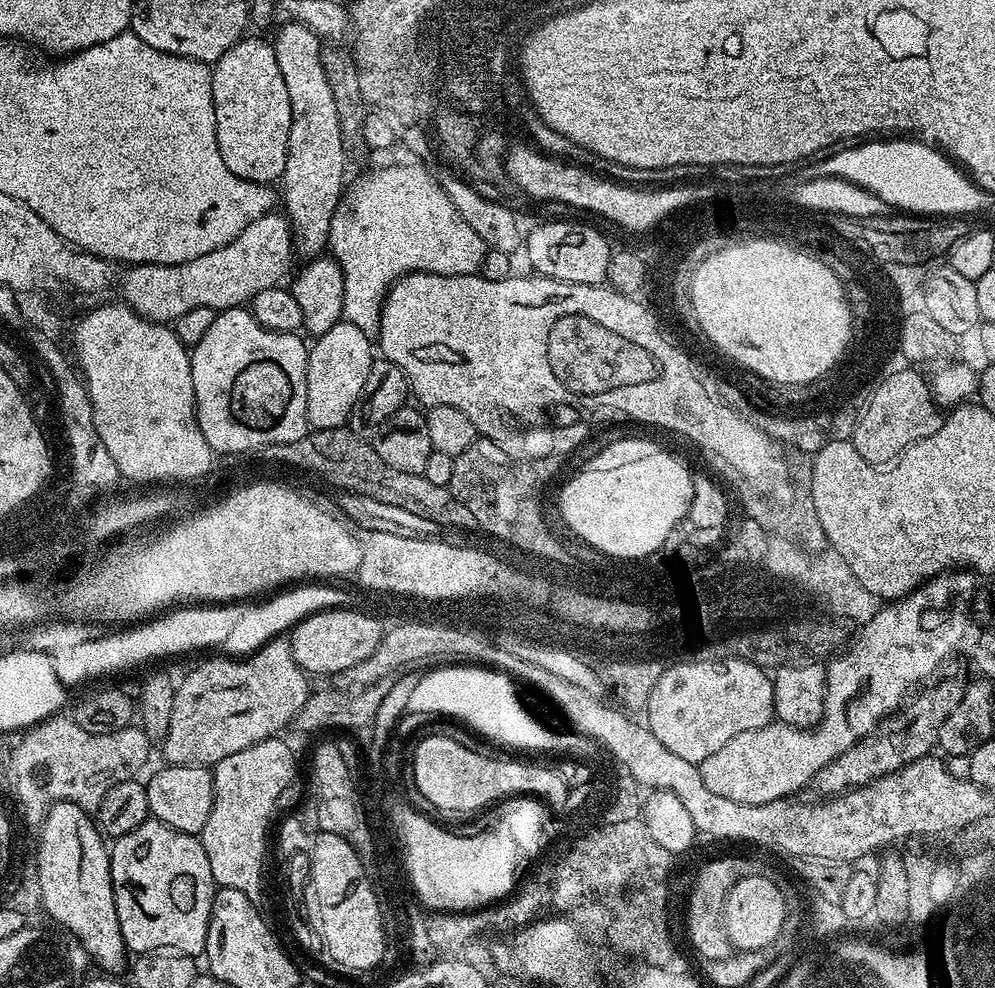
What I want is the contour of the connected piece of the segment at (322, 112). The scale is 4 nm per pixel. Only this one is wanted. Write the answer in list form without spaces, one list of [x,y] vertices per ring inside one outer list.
[[[296,21],[285,23],[272,45],[278,70],[282,73],[282,80],[286,85],[286,92],[290,99],[291,124],[290,137],[287,143],[286,166],[280,179],[280,198],[284,204],[285,215],[292,226],[293,247],[295,253],[304,260],[319,257],[327,247],[329,228],[332,219],[338,211],[344,172],[348,170],[348,163],[343,154],[340,124],[334,94],[326,78],[326,64],[322,62],[321,39],[311,29]]]

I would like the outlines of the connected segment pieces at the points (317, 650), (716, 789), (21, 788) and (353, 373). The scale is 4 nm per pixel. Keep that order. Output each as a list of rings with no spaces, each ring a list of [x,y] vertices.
[[[344,607],[313,612],[291,629],[294,662],[298,662],[298,666],[313,677],[334,678],[338,673],[350,670],[350,666],[358,666],[358,662],[370,658],[378,646],[382,635],[379,622],[364,612],[351,612]]]
[[[949,570],[924,581],[909,596],[900,597],[900,607],[891,608],[885,603],[880,612],[874,614],[871,620],[861,623],[855,635],[839,649],[838,654],[827,661],[824,674],[824,713],[820,721],[811,728],[791,728],[788,724],[773,722],[758,730],[746,730],[730,738],[730,742],[726,742],[722,750],[714,750],[714,754],[710,754],[710,758],[706,758],[698,766],[707,789],[731,802],[762,804],[791,797],[796,794],[792,792],[798,791],[803,784],[811,785],[820,775],[822,766],[877,731],[882,721],[899,709],[902,694],[911,693],[927,678],[936,664],[939,664],[941,657],[952,649],[953,644],[962,644],[965,639],[964,631],[968,628],[968,618],[970,620],[970,605],[978,587],[978,580],[975,579],[977,577],[971,571]]]
[[[57,714],[37,724],[30,725],[20,731],[5,732],[7,738],[20,738],[20,732],[26,738],[22,746],[18,748],[14,742],[12,756],[8,754],[8,760],[12,760],[10,768],[10,786],[12,786],[13,801],[20,803],[22,811],[28,815],[32,824],[39,825],[44,819],[44,813],[51,804],[57,800],[69,800],[89,814],[95,814],[100,808],[102,798],[106,798],[106,790],[118,782],[126,782],[137,775],[136,771],[148,760],[150,743],[147,734],[140,726],[119,728],[110,734],[94,734],[86,730],[71,715]]]
[[[341,322],[311,341],[306,366],[306,414],[313,429],[342,428],[353,419],[374,359],[374,344],[368,340],[369,333]]]

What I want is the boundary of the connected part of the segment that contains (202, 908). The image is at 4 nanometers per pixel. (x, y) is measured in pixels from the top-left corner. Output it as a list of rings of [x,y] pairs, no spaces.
[[[155,818],[145,820],[142,826],[130,830],[130,834],[115,837],[113,844],[116,845],[110,848],[112,893],[125,949],[135,954],[171,950],[199,957],[208,941],[214,895],[214,881],[204,845],[196,836],[174,830]]]

